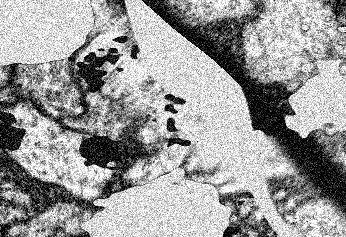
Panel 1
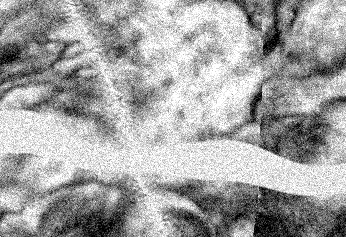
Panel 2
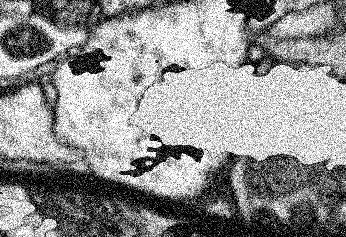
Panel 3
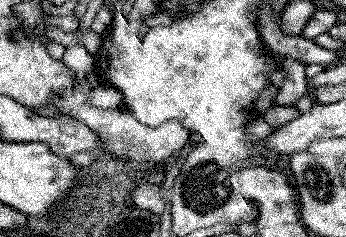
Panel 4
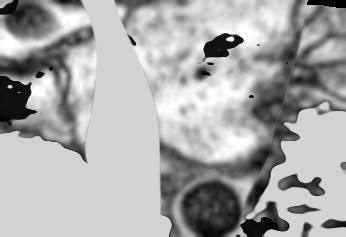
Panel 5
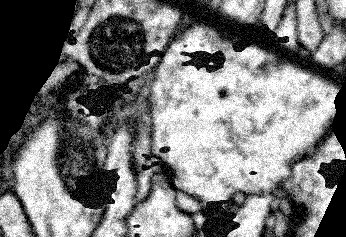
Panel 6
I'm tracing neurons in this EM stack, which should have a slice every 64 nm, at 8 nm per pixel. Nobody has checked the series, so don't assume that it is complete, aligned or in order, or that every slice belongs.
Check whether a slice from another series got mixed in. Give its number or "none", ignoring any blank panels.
1

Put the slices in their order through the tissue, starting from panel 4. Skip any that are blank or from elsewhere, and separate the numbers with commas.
4, 2, 6, 5, 3

